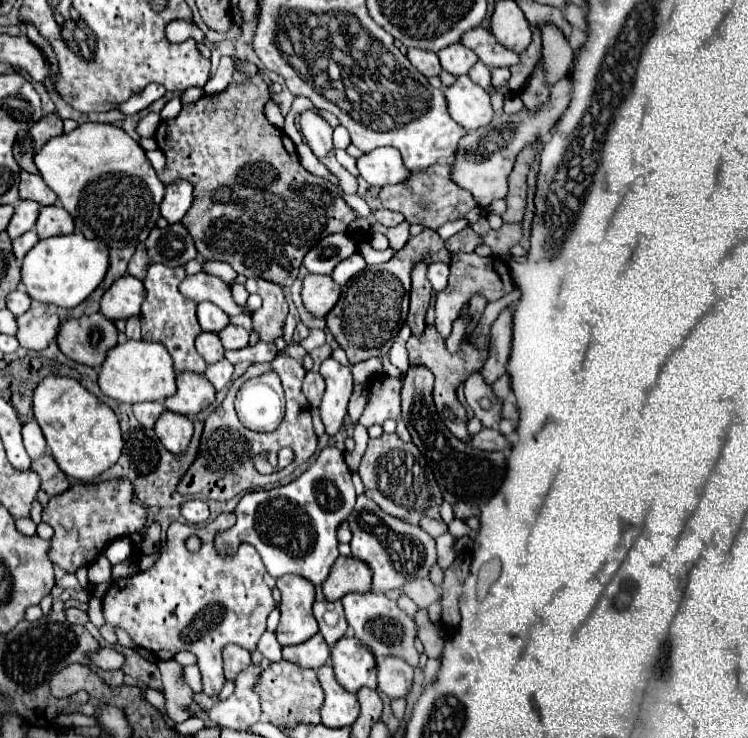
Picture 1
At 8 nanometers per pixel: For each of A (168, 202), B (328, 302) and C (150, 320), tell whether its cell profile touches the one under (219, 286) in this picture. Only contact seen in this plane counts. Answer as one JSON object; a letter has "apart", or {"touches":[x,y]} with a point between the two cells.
{"A":"apart","B":"apart","C":{"touches":[183,294]}}

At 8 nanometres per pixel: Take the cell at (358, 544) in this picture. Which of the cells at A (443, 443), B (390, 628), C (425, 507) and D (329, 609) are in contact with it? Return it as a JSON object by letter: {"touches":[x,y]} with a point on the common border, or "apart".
{"A":"apart","B":{"touches":[378,591]},"C":{"touches":[397,516]},"D":"apart"}

